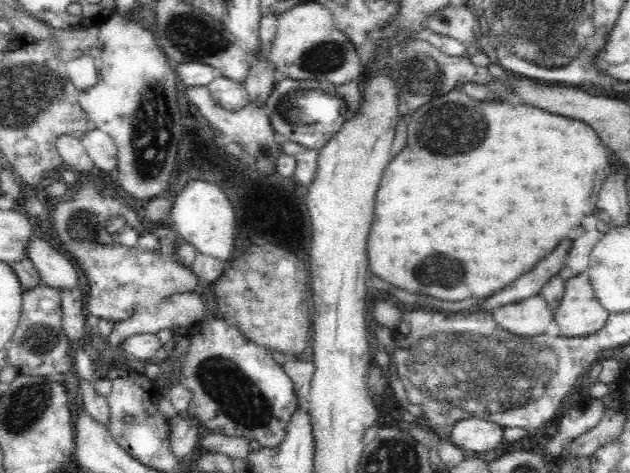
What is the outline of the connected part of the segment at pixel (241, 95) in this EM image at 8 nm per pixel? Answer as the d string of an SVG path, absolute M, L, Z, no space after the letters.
M217 73L216 77L206 86L209 89L212 99L225 108L243 108L250 102L249 93L243 83L235 83Z

